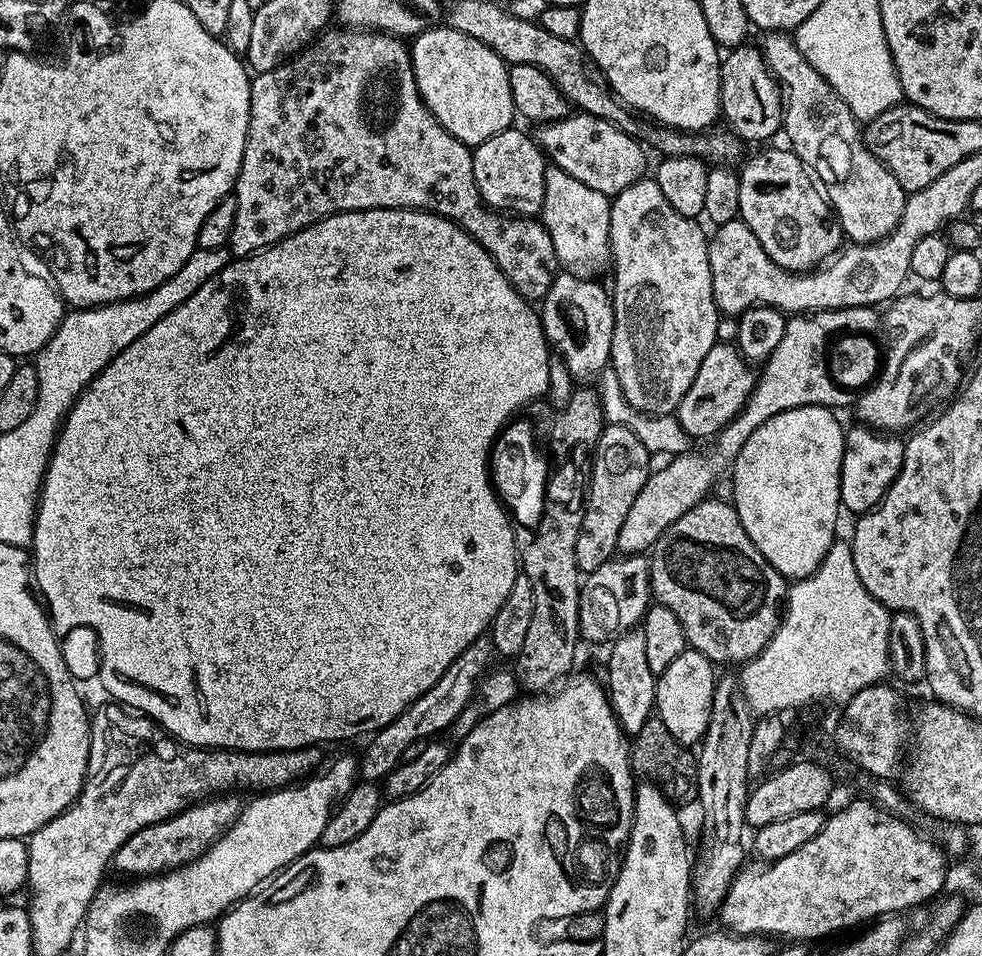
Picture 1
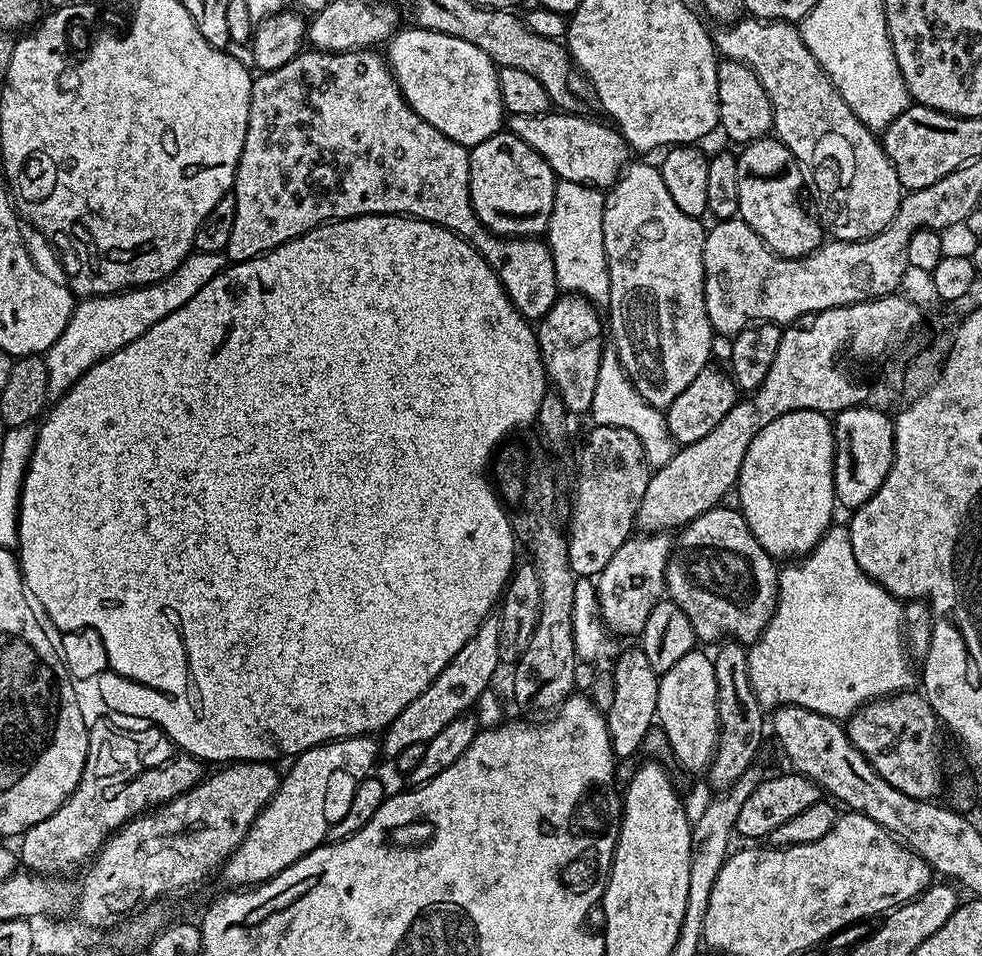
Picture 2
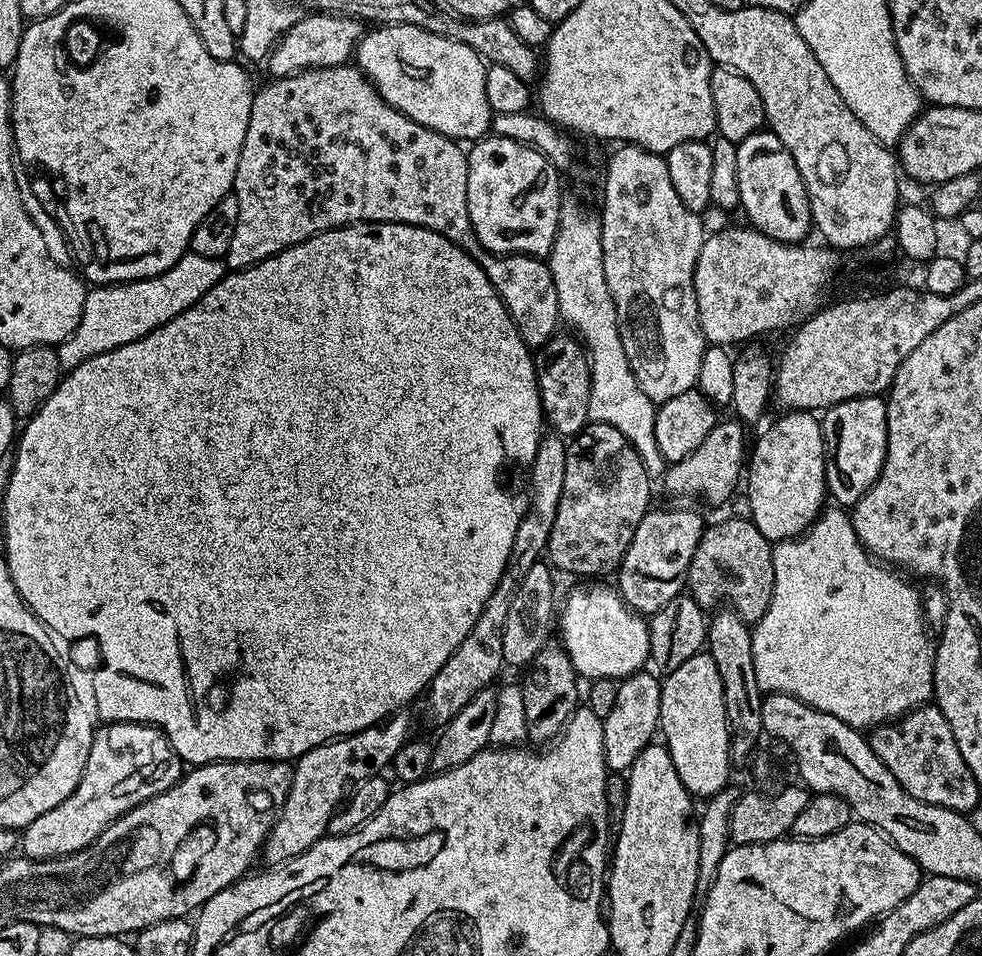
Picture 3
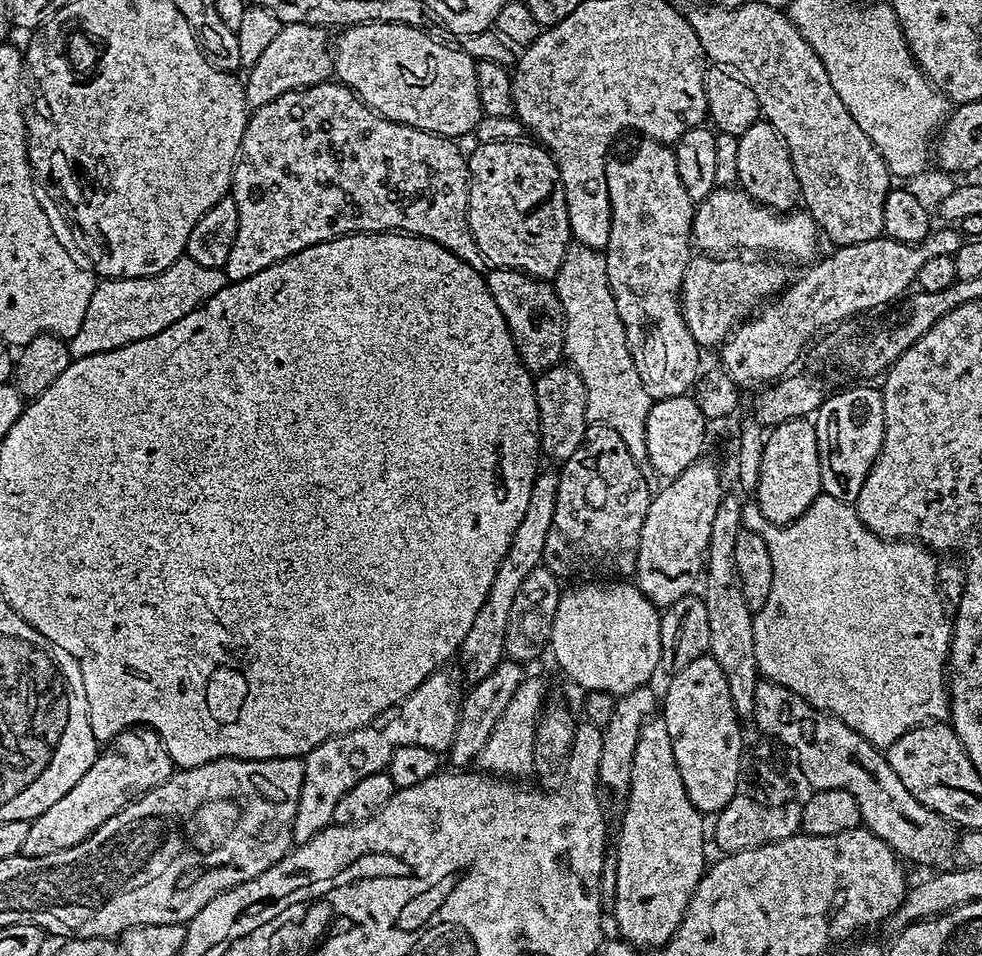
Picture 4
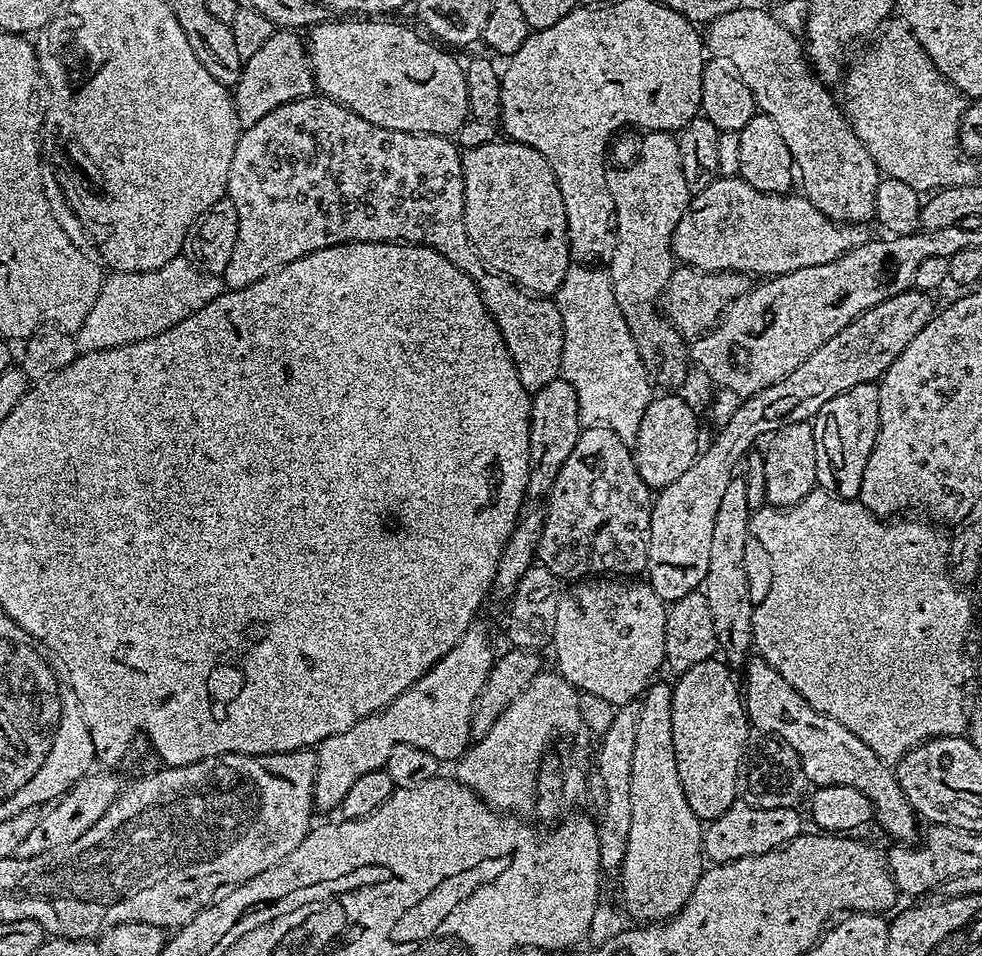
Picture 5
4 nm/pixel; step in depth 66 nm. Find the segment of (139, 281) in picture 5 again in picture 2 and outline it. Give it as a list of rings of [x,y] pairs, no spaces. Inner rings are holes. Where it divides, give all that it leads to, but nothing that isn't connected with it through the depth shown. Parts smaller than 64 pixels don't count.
[[[193,251],[171,274],[153,284],[141,288],[129,288],[126,292],[115,292],[109,296],[90,296],[81,299],[73,307],[70,322],[66,322],[66,330],[58,334],[58,342],[50,346],[43,353],[46,362],[46,376],[48,378],[49,397],[59,398],[86,374],[98,362],[102,362],[110,354],[122,350],[122,346],[130,346],[134,338],[142,338],[150,326],[158,326],[162,318],[174,314],[210,278],[214,278],[226,267],[224,252],[198,252]]]

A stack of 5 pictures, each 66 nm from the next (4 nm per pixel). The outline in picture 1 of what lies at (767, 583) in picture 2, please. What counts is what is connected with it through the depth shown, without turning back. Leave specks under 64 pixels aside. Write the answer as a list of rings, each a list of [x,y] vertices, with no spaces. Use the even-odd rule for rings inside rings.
[[[709,498],[698,506],[694,506],[692,510],[686,510],[686,514],[682,514],[682,518],[678,518],[678,522],[670,525],[656,539],[656,545],[650,549],[648,569],[655,603],[666,606],[666,610],[671,610],[678,617],[678,622],[682,622],[682,630],[688,639],[688,648],[700,652],[706,659],[712,661],[713,665],[736,664],[735,666],[743,666],[766,647],[770,638],[774,638],[784,611],[789,585],[786,583],[785,577],[781,576],[778,570],[774,570],[774,566],[770,566],[770,562],[766,562],[766,558],[760,553],[758,546],[754,546],[754,542],[750,542],[750,534],[746,534],[746,530],[742,530],[742,522],[731,504]]]

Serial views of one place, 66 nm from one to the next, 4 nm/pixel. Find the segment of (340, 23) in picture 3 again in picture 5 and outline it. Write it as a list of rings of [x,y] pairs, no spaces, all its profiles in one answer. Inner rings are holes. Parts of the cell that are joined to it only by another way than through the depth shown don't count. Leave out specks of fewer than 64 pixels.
[[[276,30],[249,60],[243,61],[240,81],[234,86],[236,113],[244,128],[254,126],[258,118],[266,118],[278,106],[286,102],[299,100],[301,96],[310,96],[314,92],[312,65],[305,41],[299,40],[292,30]]]

